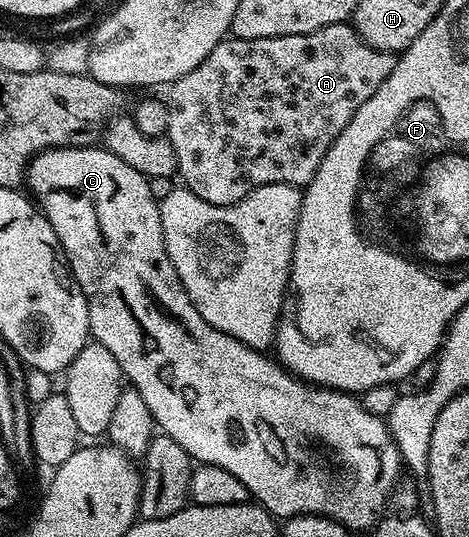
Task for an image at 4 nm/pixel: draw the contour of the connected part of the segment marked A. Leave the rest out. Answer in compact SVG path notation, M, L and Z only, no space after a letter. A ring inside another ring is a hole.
M349 22L295 36L225 37L211 48L199 68L191 68L187 76L175 79L168 87L165 134L175 148L177 174L185 181L184 189L207 200L207 204L230 206L267 184L308 186L351 116L391 76L394 61L390 51L371 48Z

